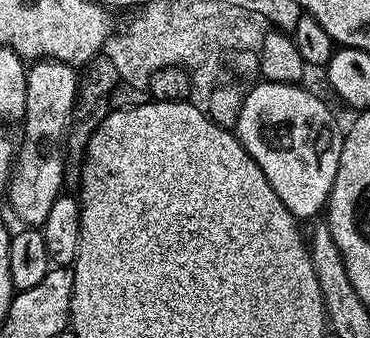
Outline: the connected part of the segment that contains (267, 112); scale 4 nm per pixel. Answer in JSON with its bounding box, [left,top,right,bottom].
[234,81,342,221]

